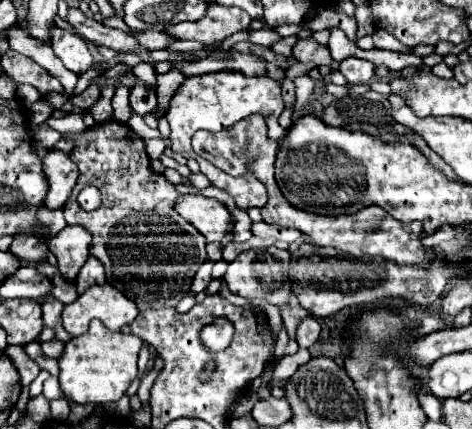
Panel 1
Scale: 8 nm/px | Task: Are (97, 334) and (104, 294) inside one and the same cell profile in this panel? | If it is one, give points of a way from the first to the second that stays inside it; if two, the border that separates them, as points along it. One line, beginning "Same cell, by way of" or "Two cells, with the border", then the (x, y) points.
Two cells, with the border (71, 337), (77, 337), (86, 333), (94, 319), (99, 319), (110, 331), (121, 332)

